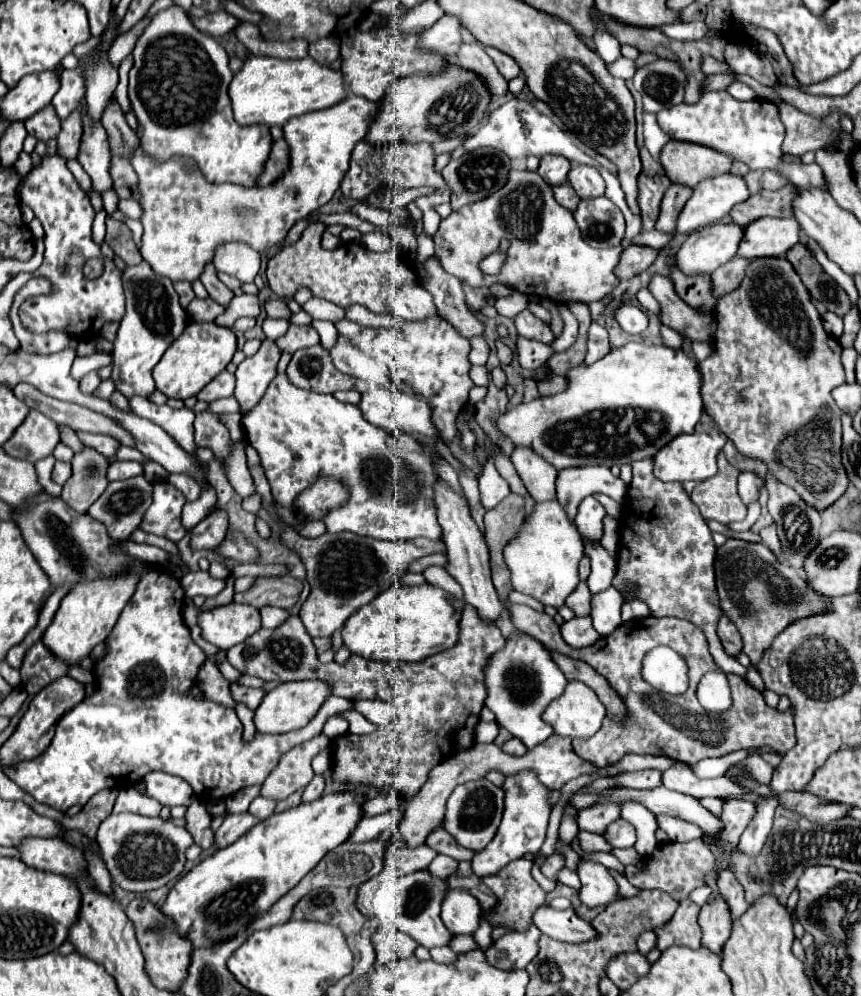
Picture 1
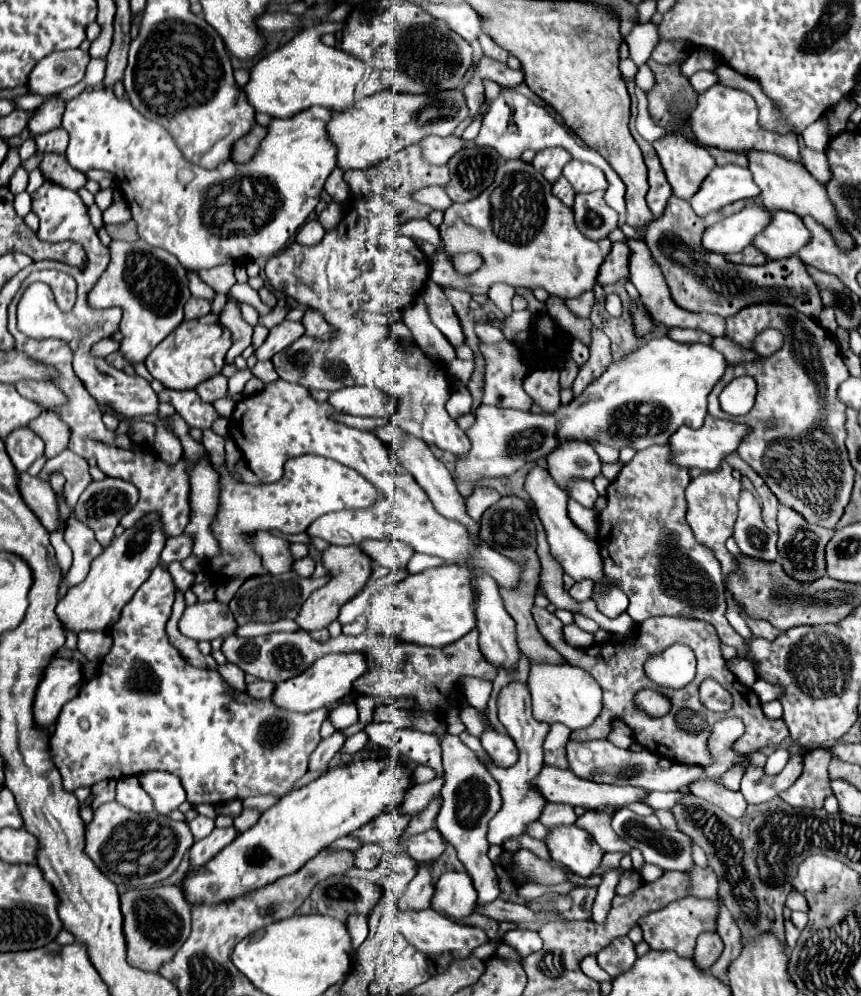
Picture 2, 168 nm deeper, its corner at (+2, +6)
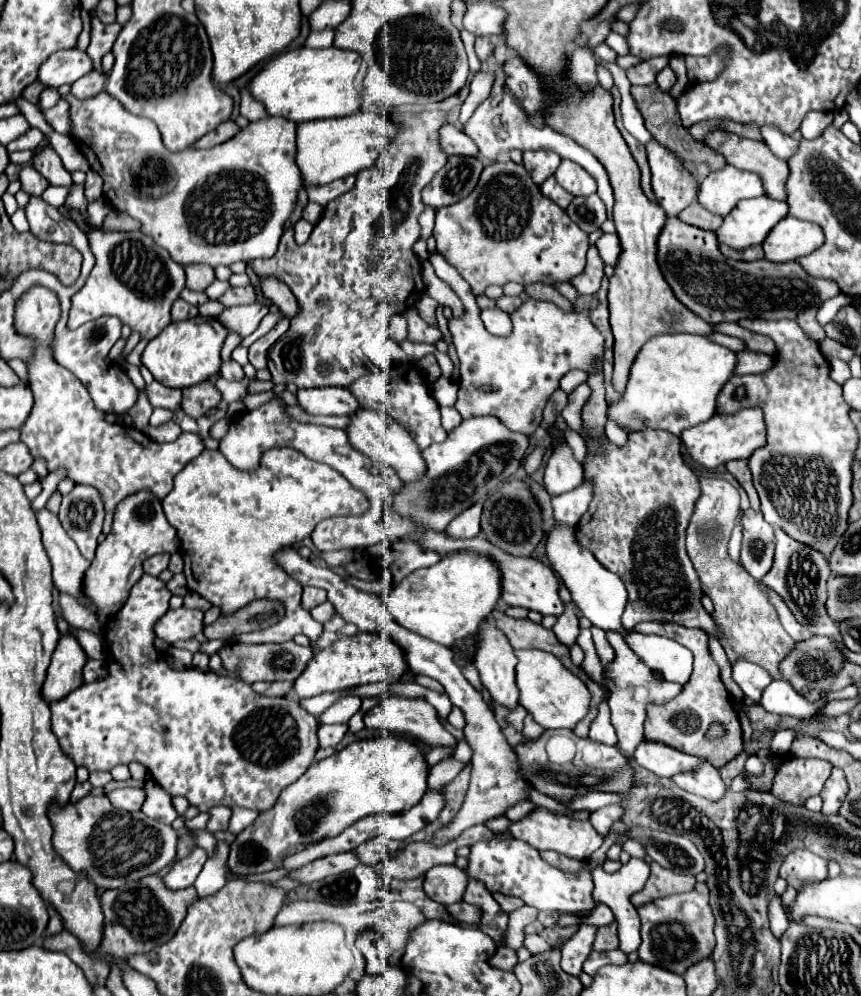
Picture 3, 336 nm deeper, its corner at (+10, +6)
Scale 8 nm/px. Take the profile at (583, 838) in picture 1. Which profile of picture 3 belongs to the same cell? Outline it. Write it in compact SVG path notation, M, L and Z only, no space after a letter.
M580 925L576 935L572 935L572 939L568 943L564 943L564 947L562 947L562 969L568 975L578 977L582 973L582 963L586 961L586 957L592 951L594 935L596 935L596 927Z

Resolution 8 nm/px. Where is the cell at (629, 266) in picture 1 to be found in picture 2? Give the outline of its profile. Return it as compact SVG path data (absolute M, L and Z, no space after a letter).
M614 243L612 245L612 253L606 257L604 265L600 267L600 277L598 283L600 285L610 285L610 283L618 283L620 279L628 277L628 267L630 267L630 247L626 243Z

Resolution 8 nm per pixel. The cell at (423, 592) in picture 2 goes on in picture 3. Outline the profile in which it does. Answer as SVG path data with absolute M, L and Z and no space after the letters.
M462 549L458 553L444 555L444 559L432 567L410 573L408 577L402 579L402 583L398 587L394 587L388 595L384 595L384 601L386 601L386 607L392 613L392 617L402 627L440 643L440 645L452 647L458 639L476 635L480 623L492 615L494 607L500 601L500 591L502 591L500 579L502 579L502 573L494 559L490 559L488 555L482 555L482 553L474 553L470 549Z

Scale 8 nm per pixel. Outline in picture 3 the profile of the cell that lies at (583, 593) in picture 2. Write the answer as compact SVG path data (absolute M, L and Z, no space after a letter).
M568 603L566 605L566 611L564 611L564 617L558 617L556 625L552 627L552 631L556 633L558 641L566 647L572 647L580 635L580 625L578 625L578 617L574 615L576 607L574 603Z

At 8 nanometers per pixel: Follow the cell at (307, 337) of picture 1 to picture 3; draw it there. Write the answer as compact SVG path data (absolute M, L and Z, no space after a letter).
M282 317L276 327L272 331L268 331L264 337L260 337L254 345L250 345L248 353L250 353L250 363L256 367L256 369L262 369L262 365L266 363L266 357L268 357L268 349L288 331L290 327L290 319L288 317Z

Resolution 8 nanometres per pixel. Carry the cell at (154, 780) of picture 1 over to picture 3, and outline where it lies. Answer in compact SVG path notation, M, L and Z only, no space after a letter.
M150 779L146 781L146 793L148 795L146 795L142 811L150 819L156 819L160 823L170 825L178 817L176 809L172 807L172 797L164 789L160 789L160 785L156 785L156 781L150 781Z

